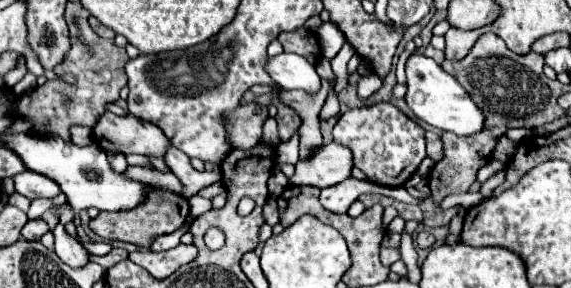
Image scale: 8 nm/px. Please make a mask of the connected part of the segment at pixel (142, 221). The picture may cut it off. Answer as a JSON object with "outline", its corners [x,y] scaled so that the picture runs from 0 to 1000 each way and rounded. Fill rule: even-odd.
{"outline":[[[266,656],[266,663],[259,663],[252,712],[245,712],[231,733],[221,733],[221,740],[172,740],[172,753],[165,753],[158,767],[158,795],[186,837],[203,830],[203,837],[221,837],[221,844],[235,844],[252,865],[263,865],[263,851],[273,823],[294,816],[294,809],[305,809],[308,795],[315,795],[326,774],[329,740],[333,740],[329,698],[319,691],[319,677],[294,670],[287,656]]]}

